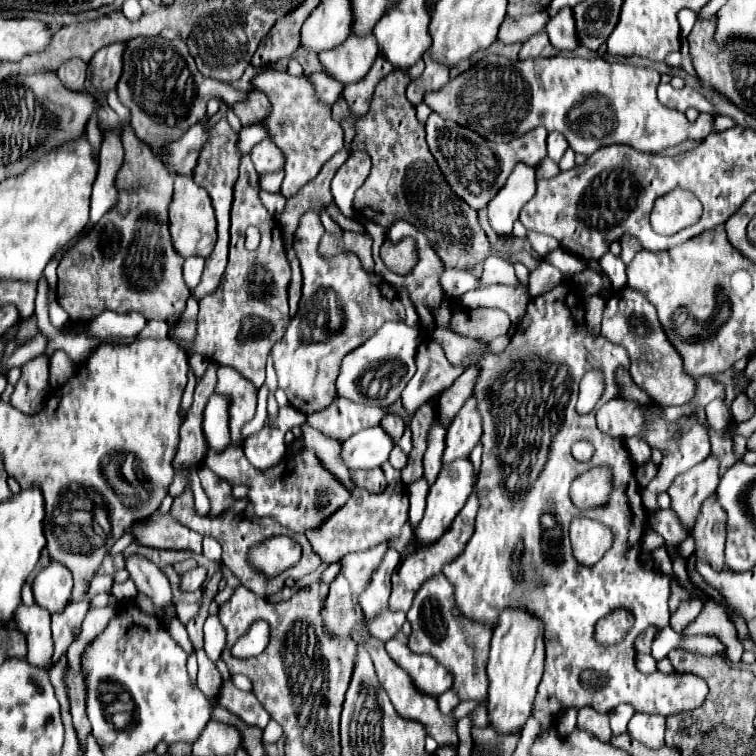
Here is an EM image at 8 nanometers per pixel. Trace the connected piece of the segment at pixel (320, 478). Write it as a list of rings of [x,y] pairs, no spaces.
[[[229,445],[221,453],[215,453],[211,449],[205,457],[205,463],[219,477],[225,477],[227,481],[231,481],[231,485],[247,483],[249,485],[247,499],[255,507],[255,513],[259,517],[263,517],[267,513],[277,513],[277,521],[295,533],[305,533],[307,527],[311,529],[311,527],[319,525],[319,521],[323,521],[323,517],[327,517],[327,513],[333,513],[335,509],[339,509],[339,505],[345,505],[345,501],[349,497],[349,491],[327,469],[321,467],[317,457],[309,449],[303,449],[295,455],[285,455],[279,465],[275,465],[267,471],[255,469],[247,461],[247,457],[239,445]]]

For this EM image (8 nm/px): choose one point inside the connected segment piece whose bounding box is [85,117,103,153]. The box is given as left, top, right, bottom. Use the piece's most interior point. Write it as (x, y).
(94, 136)

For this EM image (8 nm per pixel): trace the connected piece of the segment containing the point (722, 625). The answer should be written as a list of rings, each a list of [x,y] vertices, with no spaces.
[[[705,593],[705,605],[703,611],[699,613],[699,617],[687,625],[687,629],[683,631],[683,635],[693,635],[693,633],[703,633],[703,635],[713,635],[717,639],[721,639],[721,643],[725,643],[727,651],[729,651],[729,659],[733,663],[741,661],[743,655],[743,645],[737,637],[737,629],[735,625],[729,621],[725,607],[721,603],[717,603],[711,595]]]

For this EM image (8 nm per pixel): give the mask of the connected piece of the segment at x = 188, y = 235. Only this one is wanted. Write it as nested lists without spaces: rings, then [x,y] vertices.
[[[177,176],[175,178],[173,197],[169,205],[169,233],[171,233],[173,249],[183,259],[189,259],[189,257],[207,259],[217,241],[211,199],[205,189],[197,185],[192,177]]]

